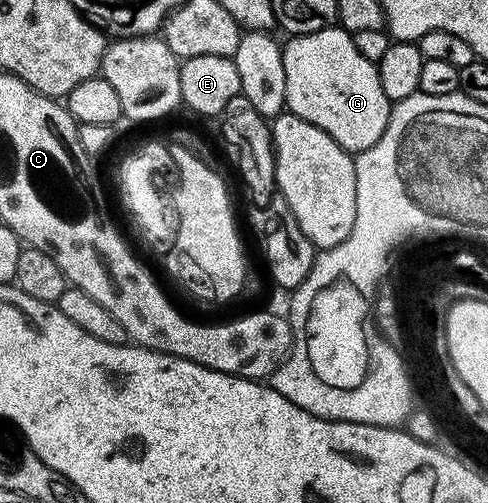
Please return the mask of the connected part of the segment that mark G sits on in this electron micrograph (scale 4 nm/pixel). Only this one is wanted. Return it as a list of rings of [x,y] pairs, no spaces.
[[[341,25],[285,40],[284,81],[289,114],[300,117],[328,133],[332,141],[351,153],[376,145],[390,120],[390,99],[384,97],[378,68],[368,57],[360,57],[351,32]]]

